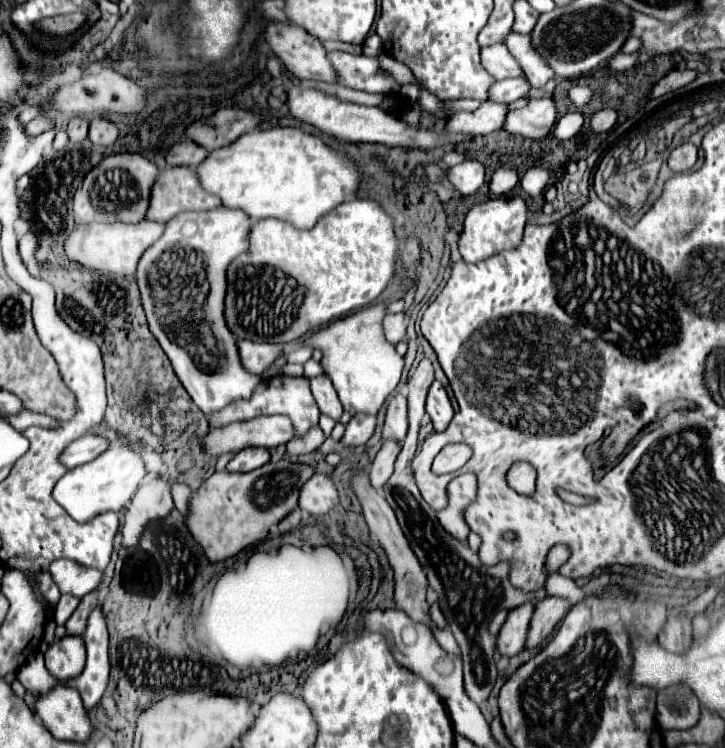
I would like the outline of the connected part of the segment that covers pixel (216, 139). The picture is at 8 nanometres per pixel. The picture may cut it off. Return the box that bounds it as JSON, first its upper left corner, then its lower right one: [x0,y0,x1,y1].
[184,108,260,152]

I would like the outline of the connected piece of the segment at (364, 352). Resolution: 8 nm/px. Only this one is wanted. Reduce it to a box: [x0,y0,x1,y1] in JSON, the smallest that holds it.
[300,304,404,416]

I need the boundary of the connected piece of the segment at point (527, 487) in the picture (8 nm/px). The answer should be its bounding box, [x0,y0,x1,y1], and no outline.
[508,464,536,494]

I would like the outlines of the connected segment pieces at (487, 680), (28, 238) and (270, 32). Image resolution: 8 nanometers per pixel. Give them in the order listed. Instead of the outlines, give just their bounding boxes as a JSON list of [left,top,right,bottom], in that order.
[[384,358,546,702],[20,228,40,270],[264,22,336,84]]

